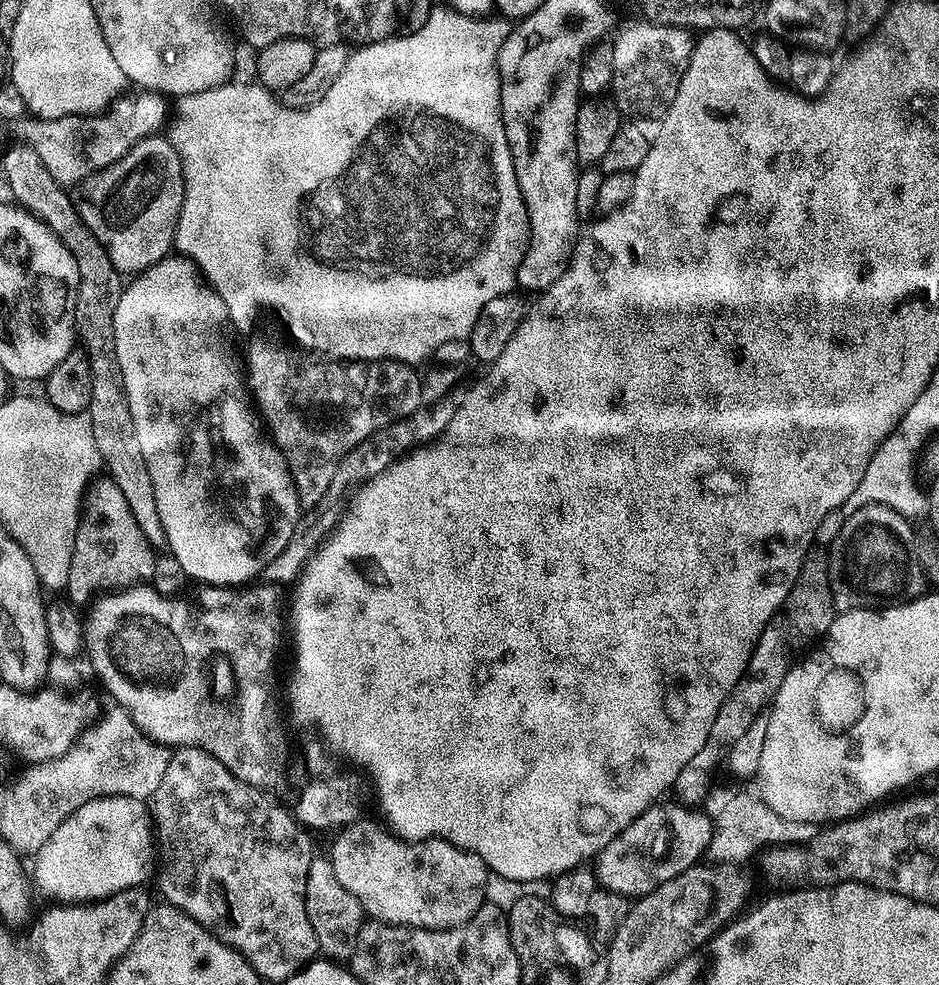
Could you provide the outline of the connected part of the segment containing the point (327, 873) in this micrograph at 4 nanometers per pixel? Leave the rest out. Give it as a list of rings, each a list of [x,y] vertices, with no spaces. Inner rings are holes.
[[[313,859],[310,874],[306,874],[304,901],[306,918],[314,929],[314,938],[318,938],[320,952],[333,962],[351,961],[358,942],[358,930],[362,930],[366,922],[366,913],[358,898],[354,898],[354,894],[350,894],[350,890],[345,890],[342,882],[338,882],[331,859]]]

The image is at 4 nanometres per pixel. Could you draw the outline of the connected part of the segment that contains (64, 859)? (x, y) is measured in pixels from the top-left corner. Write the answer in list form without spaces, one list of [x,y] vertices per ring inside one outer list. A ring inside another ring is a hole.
[[[129,796],[91,800],[58,826],[34,856],[33,885],[51,901],[92,903],[146,884],[156,866],[154,821],[149,805]]]

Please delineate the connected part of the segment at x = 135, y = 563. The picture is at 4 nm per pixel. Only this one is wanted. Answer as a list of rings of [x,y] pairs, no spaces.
[[[111,482],[98,484],[87,495],[82,510],[68,575],[66,596],[77,606],[83,606],[87,600],[95,601],[101,594],[147,585],[153,579],[158,559],[157,553],[134,520],[118,486]]]

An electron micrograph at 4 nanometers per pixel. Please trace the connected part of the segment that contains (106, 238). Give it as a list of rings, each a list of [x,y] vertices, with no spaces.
[[[153,134],[138,142],[118,162],[114,162],[101,172],[85,178],[79,185],[80,197],[75,197],[76,209],[84,225],[102,242],[110,262],[122,274],[139,274],[165,259],[173,251],[176,243],[176,227],[180,221],[180,211],[184,201],[184,179],[178,154],[174,150],[171,139],[163,135]]]

